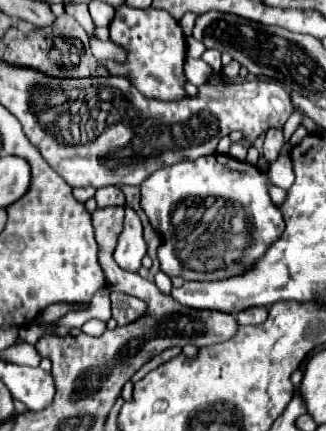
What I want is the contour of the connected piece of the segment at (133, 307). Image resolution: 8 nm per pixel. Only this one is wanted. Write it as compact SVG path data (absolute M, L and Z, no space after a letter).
M110 292L110 300L114 306L114 318L118 322L118 326L136 322L138 318L142 318L142 314L146 314L146 304L140 298L132 298L130 294L122 294L122 292Z

